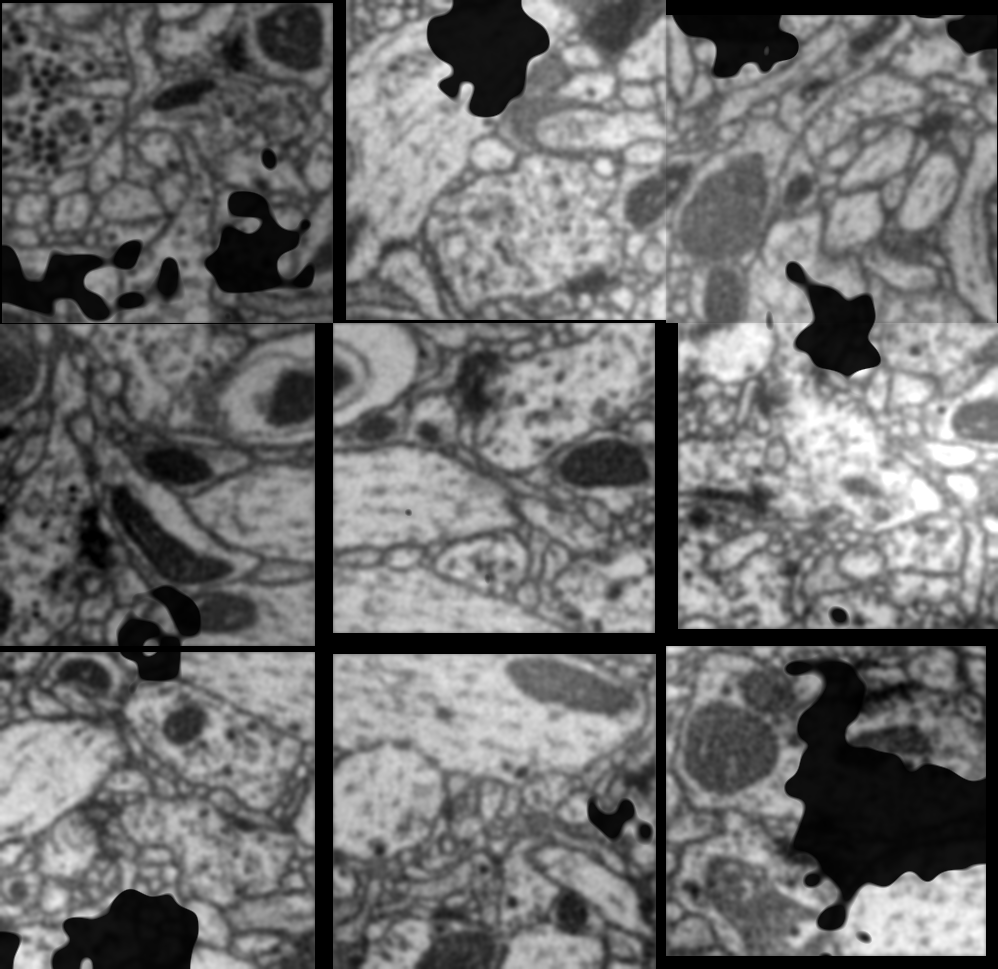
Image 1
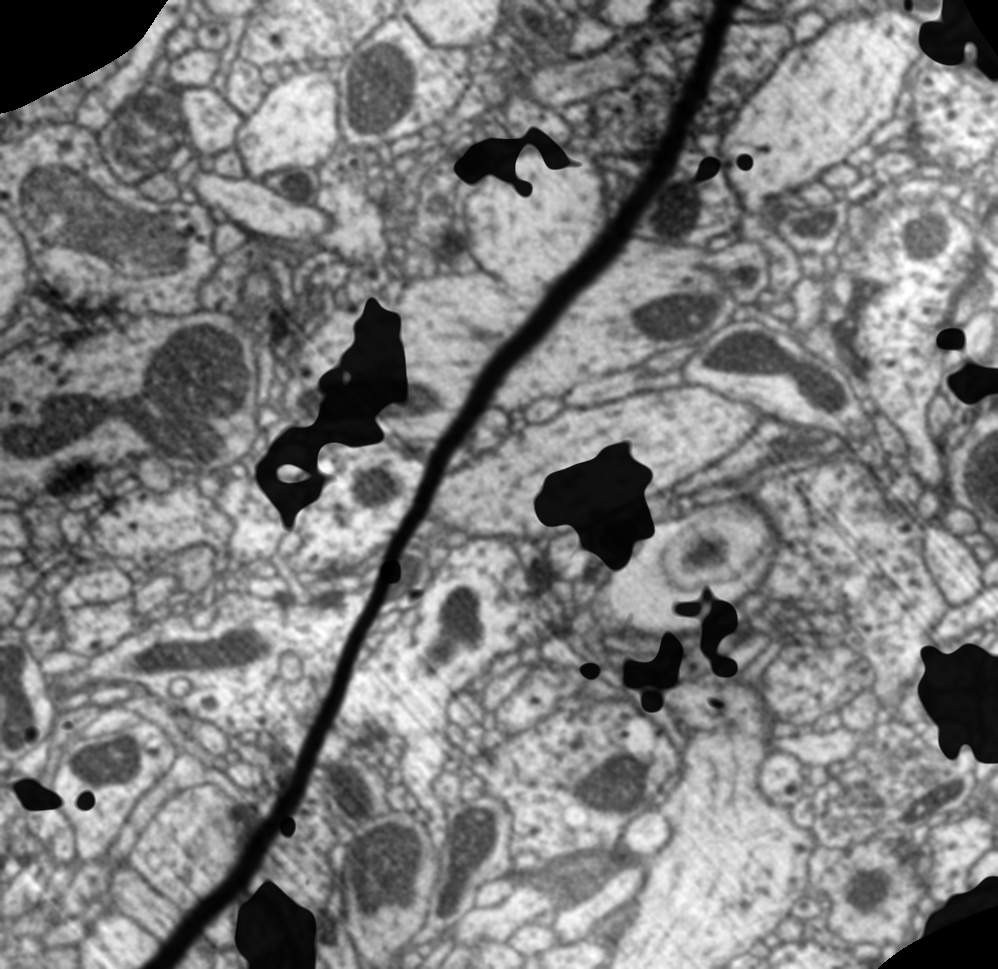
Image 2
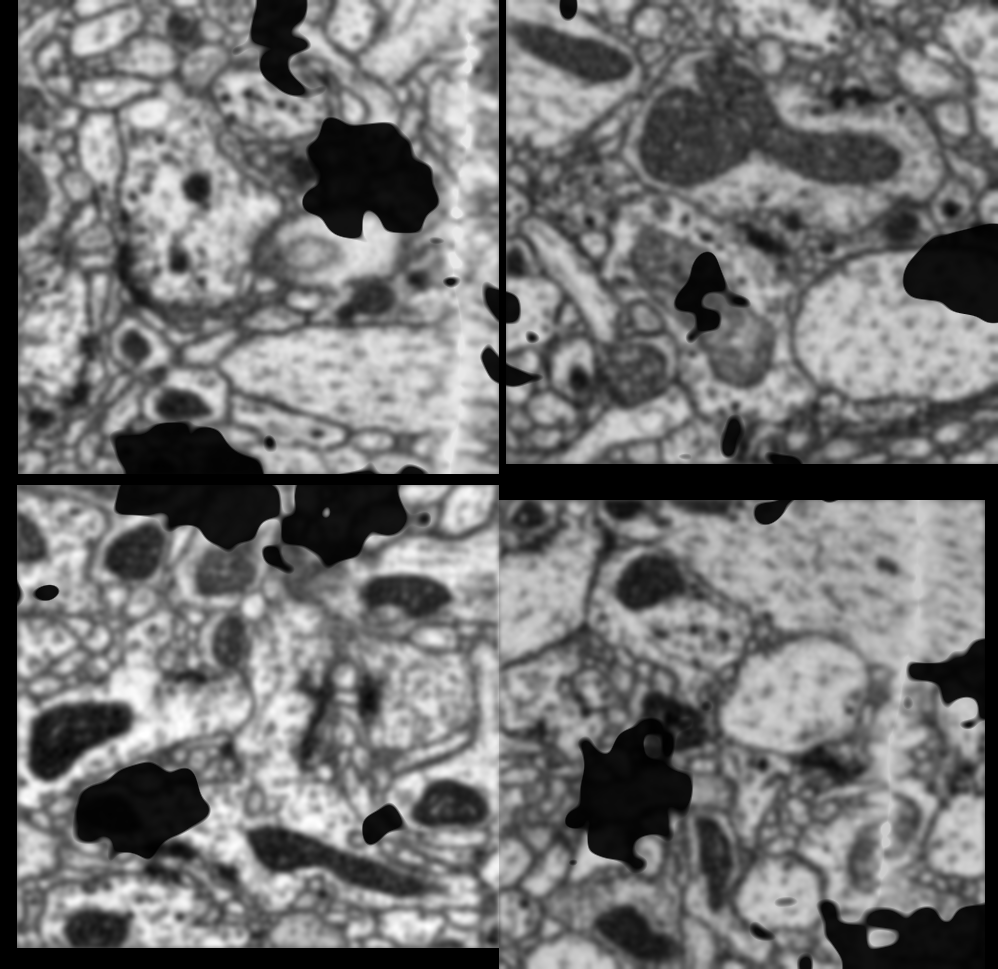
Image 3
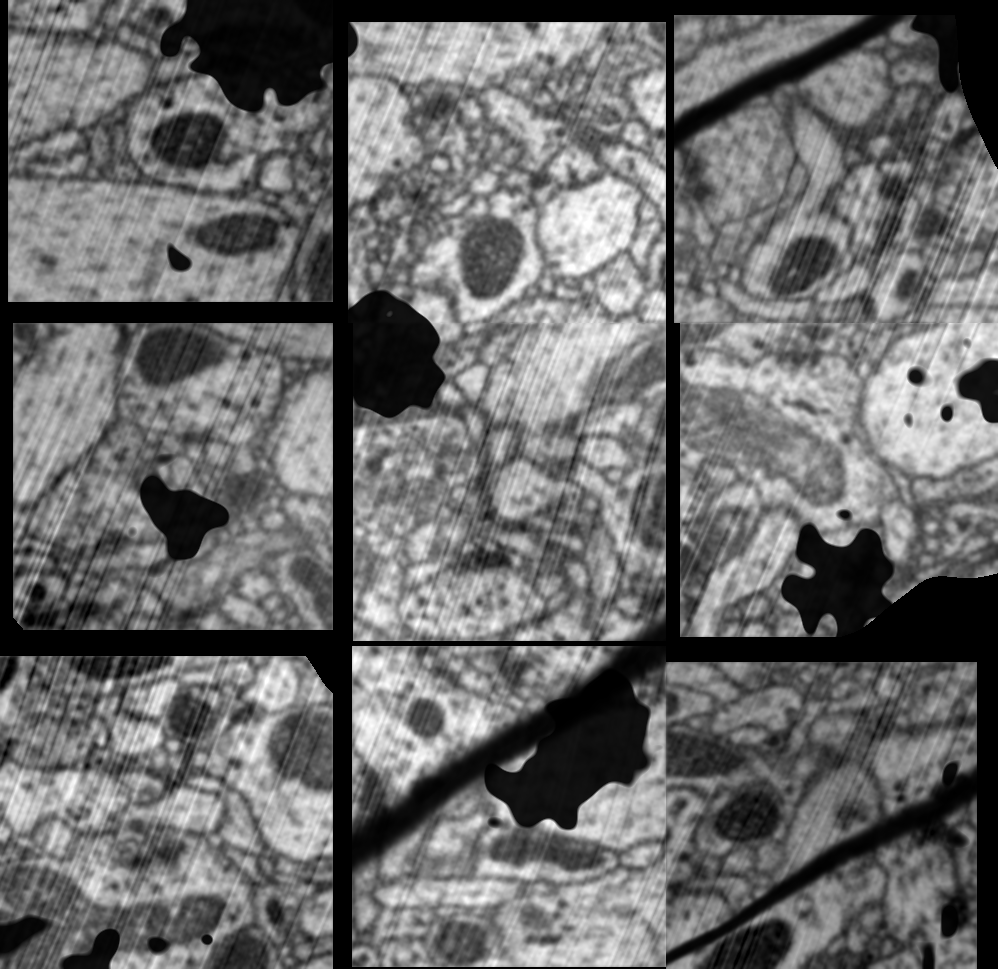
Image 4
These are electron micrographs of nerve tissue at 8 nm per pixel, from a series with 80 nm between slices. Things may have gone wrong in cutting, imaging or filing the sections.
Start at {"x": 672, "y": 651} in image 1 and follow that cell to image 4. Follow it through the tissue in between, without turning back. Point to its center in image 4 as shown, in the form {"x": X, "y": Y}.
{"x": 276, "y": 174}

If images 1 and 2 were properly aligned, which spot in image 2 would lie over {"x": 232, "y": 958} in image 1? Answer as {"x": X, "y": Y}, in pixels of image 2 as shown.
{"x": 598, "y": 25}

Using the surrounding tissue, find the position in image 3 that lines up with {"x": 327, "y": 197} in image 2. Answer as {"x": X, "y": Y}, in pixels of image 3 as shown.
{"x": 973, "y": 759}

